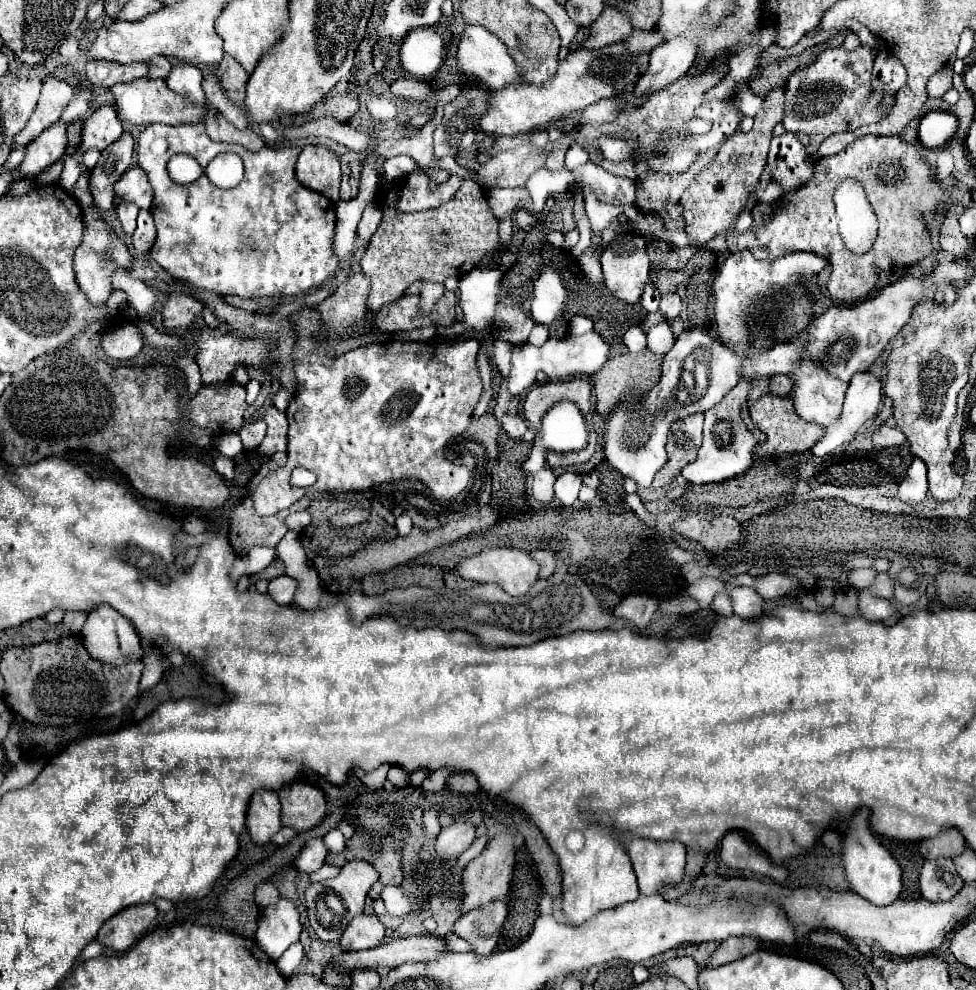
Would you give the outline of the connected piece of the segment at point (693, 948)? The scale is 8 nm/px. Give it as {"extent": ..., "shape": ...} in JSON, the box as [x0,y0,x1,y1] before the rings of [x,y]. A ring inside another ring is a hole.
{"extent":[678,942,720,966],"shape":[[[718,942],[686,944],[686,946],[680,946],[680,948],[678,948],[678,956],[692,956],[692,958],[698,962],[698,966],[704,966],[704,964],[710,960],[712,952],[714,952],[718,946],[720,946]]]}

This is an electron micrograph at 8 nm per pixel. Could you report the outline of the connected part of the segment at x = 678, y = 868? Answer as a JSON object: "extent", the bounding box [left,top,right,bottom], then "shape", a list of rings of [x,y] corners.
{"extent":[620,834,686,894],"shape":[[[620,834],[620,840],[628,848],[642,894],[660,894],[660,888],[682,882],[686,848],[680,842],[656,842],[626,834]]]}

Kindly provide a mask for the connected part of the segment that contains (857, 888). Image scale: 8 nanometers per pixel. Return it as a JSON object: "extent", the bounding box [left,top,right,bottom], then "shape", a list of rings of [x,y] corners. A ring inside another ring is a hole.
{"extent":[844,810,902,906],"shape":[[[860,810],[850,822],[848,822],[848,830],[844,836],[844,868],[846,868],[846,878],[852,886],[852,890],[856,894],[860,894],[862,898],[880,904],[880,906],[888,906],[892,904],[900,892],[902,892],[902,870],[898,866],[898,862],[892,858],[892,854],[880,844],[880,840],[870,832],[868,828],[868,812]]]}

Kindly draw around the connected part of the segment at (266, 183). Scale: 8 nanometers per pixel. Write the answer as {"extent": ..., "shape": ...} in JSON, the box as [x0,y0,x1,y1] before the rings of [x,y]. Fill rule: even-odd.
{"extent":[138,124,338,298],"shape":[[[178,124],[178,126],[146,126],[138,138],[138,166],[146,172],[152,190],[152,216],[156,222],[158,238],[150,250],[150,256],[172,276],[178,280],[186,280],[188,284],[216,292],[220,296],[236,294],[240,298],[264,298],[264,296],[294,296],[302,294],[310,288],[320,286],[328,280],[336,266],[338,258],[332,252],[332,238],[336,226],[334,204],[326,200],[322,194],[302,186],[294,176],[294,164],[298,160],[300,148],[268,148],[264,146],[260,152],[250,152],[240,144],[222,144],[212,142],[206,134],[204,124]],[[224,152],[236,152],[244,162],[244,178],[236,188],[222,190],[214,186],[208,176],[200,176],[192,184],[176,184],[170,180],[166,164],[172,154],[188,154],[198,160],[202,168],[208,166],[212,158]]]}

